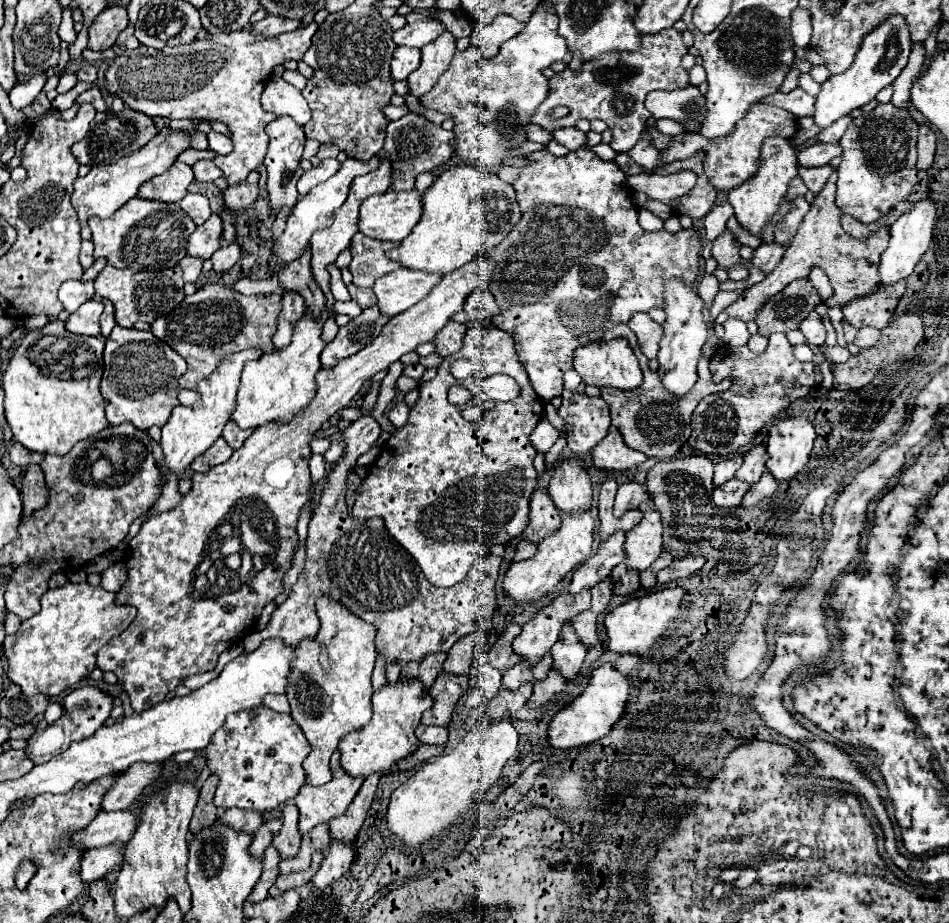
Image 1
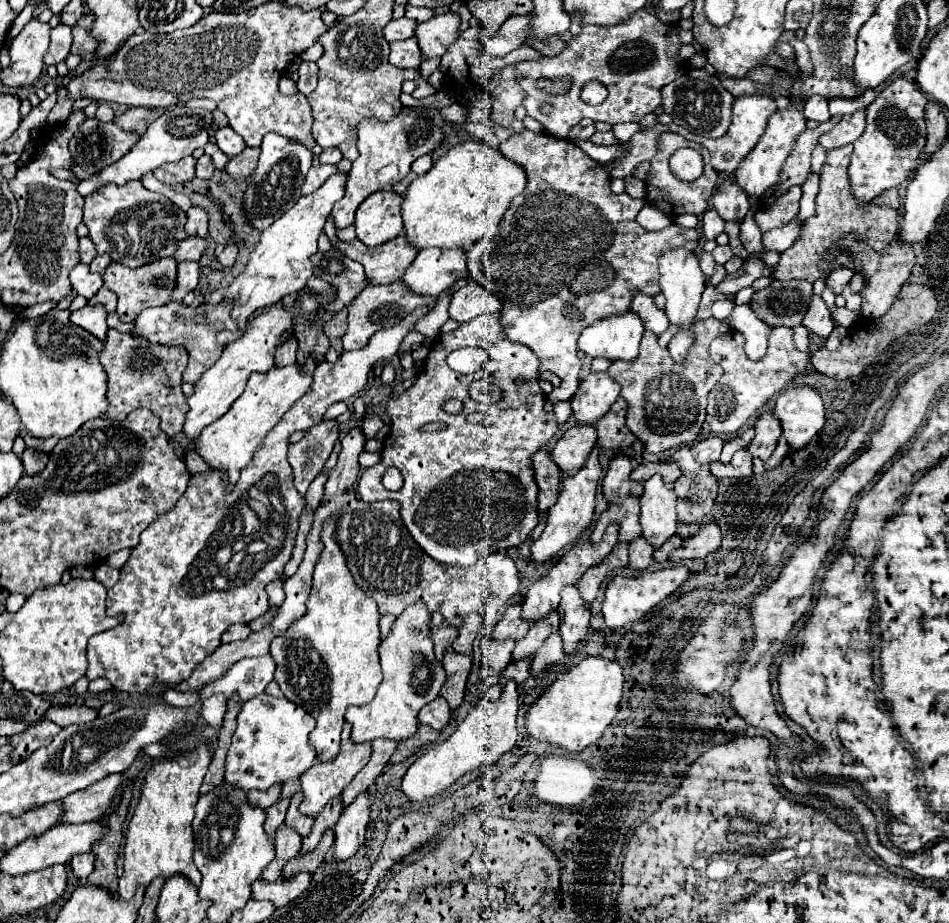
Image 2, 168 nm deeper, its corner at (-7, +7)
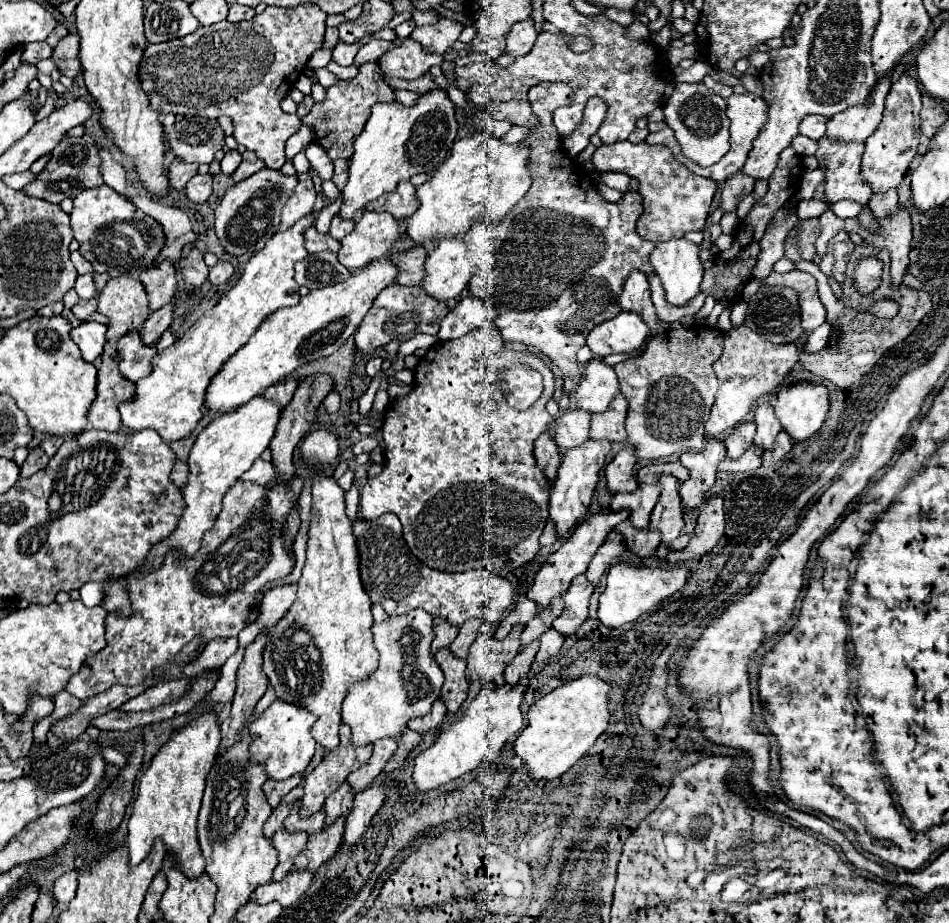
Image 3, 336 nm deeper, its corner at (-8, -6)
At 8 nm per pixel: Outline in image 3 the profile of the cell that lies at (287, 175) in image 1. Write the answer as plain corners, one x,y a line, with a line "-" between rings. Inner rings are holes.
262,168
250,178
234,184
226,190
222,200
214,210
214,232
220,240
220,246
230,256
254,254
264,248
266,240
274,234
280,224
280,210
296,186
296,176
282,176
278,170

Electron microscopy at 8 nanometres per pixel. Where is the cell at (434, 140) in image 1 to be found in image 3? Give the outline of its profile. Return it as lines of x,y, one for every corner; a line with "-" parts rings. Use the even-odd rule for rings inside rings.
400,182
394,192
382,194
376,202
370,204
370,210
376,212
388,212
396,220
404,220
412,216
418,208
418,200
414,198
414,186
408,182

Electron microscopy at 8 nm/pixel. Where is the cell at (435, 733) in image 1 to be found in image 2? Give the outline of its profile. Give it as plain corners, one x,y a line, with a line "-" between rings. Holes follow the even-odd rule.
437,697
419,711
419,721
437,731
441,731
449,723
449,717
451,717
451,709
443,697

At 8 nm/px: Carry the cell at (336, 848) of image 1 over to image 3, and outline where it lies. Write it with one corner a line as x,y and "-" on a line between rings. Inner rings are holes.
372,784
370,788
354,796
354,808
346,816
346,834
344,834
346,846
354,846
360,840
360,836
370,826
370,820
374,818
374,814
380,810
384,798
386,794
382,784

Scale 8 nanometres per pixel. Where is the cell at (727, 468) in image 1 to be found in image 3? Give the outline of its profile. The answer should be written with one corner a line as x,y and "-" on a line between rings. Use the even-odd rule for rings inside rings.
744,422
744,424
736,426
734,432
728,434
728,438
724,440
726,450
728,450
728,458
738,458
752,444
754,432
756,432
754,422

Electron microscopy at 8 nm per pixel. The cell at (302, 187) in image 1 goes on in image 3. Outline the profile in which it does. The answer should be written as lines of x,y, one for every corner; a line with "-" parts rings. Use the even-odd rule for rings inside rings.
312,180
298,182
294,188
294,194
288,198
288,202
282,208
282,216
280,216
280,224
276,232
284,232
290,226
294,226
294,222
308,216
314,206
314,200
316,200
316,190
314,190

